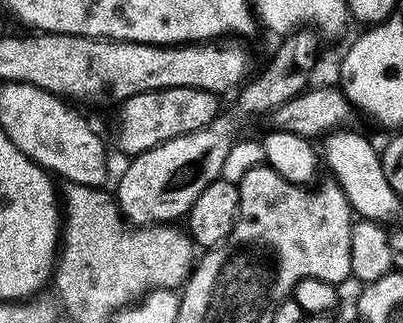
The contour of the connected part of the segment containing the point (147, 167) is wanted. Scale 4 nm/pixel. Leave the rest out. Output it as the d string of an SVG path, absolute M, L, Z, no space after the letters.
M304 27L286 34L275 49L275 55L263 74L254 81L248 80L238 90L239 98L232 109L224 108L219 116L206 125L185 135L177 135L144 153L136 153L123 169L119 186L113 189L119 209L130 224L162 225L175 223L186 218L188 211L197 203L197 195L209 187L209 183L223 176L226 156L240 136L239 128L254 113L270 114L286 101L292 101L298 93L304 92L312 84L311 72L319 61L319 41L321 37L314 28Z

